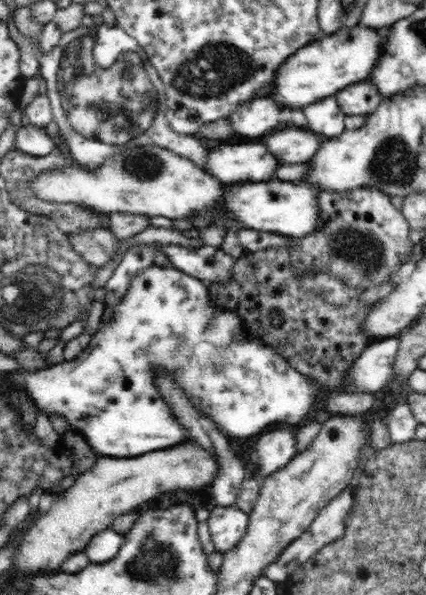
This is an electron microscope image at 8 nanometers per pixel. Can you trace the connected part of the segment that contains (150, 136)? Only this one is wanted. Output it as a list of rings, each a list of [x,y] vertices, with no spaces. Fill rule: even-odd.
[[[104,22],[96,29],[96,36],[83,37],[89,31],[88,26],[82,25],[76,30],[62,33],[58,46],[44,54],[39,48],[39,41],[34,42],[34,52],[38,61],[39,74],[46,80],[46,96],[53,111],[53,121],[59,126],[59,134],[66,140],[70,148],[70,156],[88,170],[96,170],[98,165],[106,162],[106,152],[121,151],[123,146],[164,146],[172,152],[191,160],[196,166],[206,166],[208,146],[202,146],[192,135],[178,134],[166,121],[165,109],[162,106],[166,93],[162,79],[156,68],[148,60],[148,55],[132,38],[117,24],[107,26]]]

